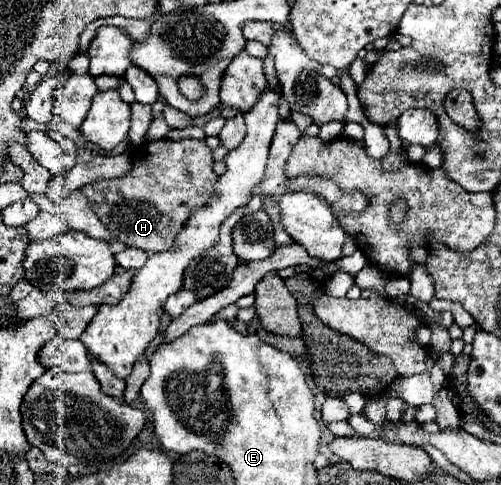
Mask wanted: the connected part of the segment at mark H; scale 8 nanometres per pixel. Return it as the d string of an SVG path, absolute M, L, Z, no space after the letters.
M156 140L146 142L144 150L138 148L138 156L134 158L134 168L124 178L102 180L96 184L84 186L84 196L90 200L94 212L102 222L112 222L112 216L118 214L118 232L110 232L116 242L122 242L128 248L138 248L148 254L166 252L176 244L176 234L186 226L190 214L200 206L206 206L210 196L214 194L214 184L218 176L212 172L212 150L204 140Z

